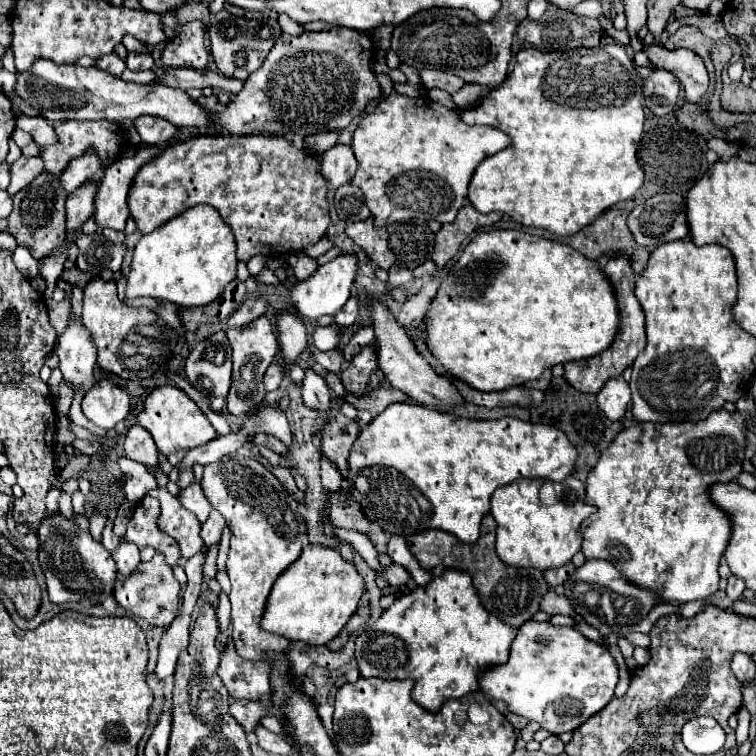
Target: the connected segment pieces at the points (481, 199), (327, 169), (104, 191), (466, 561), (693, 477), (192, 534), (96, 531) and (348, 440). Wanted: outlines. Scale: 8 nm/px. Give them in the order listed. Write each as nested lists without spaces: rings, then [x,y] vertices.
[[[611,43],[611,45],[601,45],[601,47],[593,47],[593,49],[565,49],[565,51],[539,51],[539,49],[521,49],[515,59],[513,59],[513,67],[507,75],[507,79],[495,87],[487,97],[483,97],[477,105],[469,107],[469,109],[461,109],[453,103],[451,95],[441,91],[441,89],[431,89],[429,91],[429,97],[441,105],[445,105],[447,109],[455,111],[467,125],[489,125],[489,127],[497,127],[499,131],[507,133],[511,137],[511,145],[491,157],[487,157],[485,161],[479,163],[479,167],[475,169],[471,181],[469,181],[469,201],[471,205],[479,211],[479,213],[493,213],[493,211],[501,211],[509,217],[513,217],[515,221],[519,221],[521,225],[527,225],[527,227],[541,227],[541,229],[547,229],[559,237],[563,235],[573,235],[577,233],[579,229],[583,229],[585,225],[589,225],[599,213],[603,213],[607,207],[619,203],[619,201],[625,201],[629,197],[635,195],[635,191],[643,185],[643,169],[639,167],[639,161],[637,161],[637,147],[639,147],[639,141],[641,141],[641,133],[643,133],[643,121],[645,121],[645,115],[643,115],[643,79],[637,75],[629,55],[627,55],[627,49],[619,43]]]
[[[337,143],[321,155],[321,173],[333,189],[337,189],[343,183],[349,183],[355,169],[357,159],[353,155],[351,145]]]
[[[145,147],[137,151],[133,157],[127,159],[117,159],[117,163],[109,165],[105,169],[105,177],[97,189],[95,195],[95,223],[99,229],[115,229],[123,231],[125,223],[129,219],[129,209],[127,209],[127,191],[131,187],[131,181],[139,167],[149,161],[149,157],[155,157],[163,147]]]
[[[485,515],[481,523],[481,537],[471,545],[461,543],[457,537],[451,537],[451,533],[445,531],[423,531],[415,537],[409,537],[409,545],[411,553],[425,571],[437,565],[467,571],[473,577],[473,587],[477,589],[483,607],[511,627],[521,627],[539,611],[541,597],[549,591],[549,585],[545,585],[543,571],[539,569],[517,569],[505,565],[495,553],[495,541],[491,539],[491,533],[495,533],[495,521],[491,515]]]
[[[725,409],[713,411],[705,421],[699,423],[671,423],[671,425],[649,425],[649,423],[639,423],[635,427],[627,427],[623,429],[615,441],[609,445],[609,449],[601,455],[599,463],[593,467],[593,471],[587,475],[587,503],[597,507],[597,513],[591,515],[589,519],[585,519],[581,523],[581,535],[583,535],[583,545],[581,551],[587,559],[607,559],[609,563],[613,563],[619,573],[631,583],[637,585],[641,589],[653,591],[663,603],[687,603],[693,599],[707,599],[711,595],[715,595],[715,591],[719,589],[719,573],[717,573],[717,563],[727,547],[729,535],[731,535],[731,523],[725,517],[725,513],[715,507],[707,495],[709,485],[717,483],[717,481],[733,481],[737,479],[739,471],[741,471],[741,463],[743,463],[743,449],[745,449],[745,415],[735,411],[735,413],[727,413]]]
[[[159,489],[161,501],[161,517],[159,517],[159,527],[169,533],[173,539],[179,541],[181,553],[185,559],[197,553],[209,553],[209,547],[201,541],[201,523],[193,513],[189,513],[177,497],[173,497],[167,489]]]
[[[98,514],[90,517],[90,533],[97,541],[101,541],[101,534],[106,523],[106,517],[103,514]]]
[[[333,411],[327,419],[327,425],[323,427],[321,435],[321,451],[333,459],[341,471],[341,475],[347,475],[347,457],[353,441],[357,439],[359,425],[357,421],[345,417],[341,411]]]

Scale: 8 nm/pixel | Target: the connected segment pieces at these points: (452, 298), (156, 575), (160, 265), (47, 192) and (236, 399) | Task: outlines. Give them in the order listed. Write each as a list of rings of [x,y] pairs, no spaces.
[[[493,229],[493,231],[483,231],[477,233],[473,237],[473,241],[465,247],[463,255],[457,259],[457,263],[453,265],[453,271],[445,277],[445,281],[441,283],[437,297],[431,303],[431,309],[425,315],[425,343],[429,353],[435,357],[437,365],[455,381],[463,381],[469,387],[477,389],[477,391],[503,391],[515,385],[523,385],[531,379],[537,379],[545,369],[551,369],[553,365],[559,363],[567,363],[567,361],[577,361],[577,359],[587,359],[593,357],[597,353],[601,353],[603,349],[607,349],[613,341],[613,333],[617,333],[617,325],[619,325],[619,313],[617,313],[617,301],[615,301],[615,293],[613,287],[609,285],[609,281],[605,279],[605,275],[601,273],[601,267],[589,259],[585,259],[581,253],[577,253],[573,247],[557,243],[557,241],[549,241],[537,235],[529,235],[523,231],[509,231],[509,229]]]
[[[157,553],[149,563],[143,561],[129,579],[117,577],[117,581],[115,581],[115,599],[117,599],[119,607],[129,609],[133,615],[143,617],[145,621],[149,621],[157,627],[169,627],[171,621],[177,617],[179,591],[181,591],[181,587],[175,581],[171,567],[165,563],[161,553]]]
[[[195,205],[137,241],[125,297],[155,297],[181,307],[201,307],[223,293],[225,285],[235,279],[235,269],[233,233],[213,207]]]
[[[41,173],[39,177],[35,177],[31,185],[21,189],[13,197],[13,211],[7,217],[9,231],[19,245],[31,251],[35,259],[47,257],[65,241],[65,199],[67,195],[61,189],[59,179],[49,173]]]
[[[265,315],[255,319],[251,325],[243,329],[227,329],[227,337],[233,349],[233,379],[231,379],[231,389],[227,395],[227,411],[235,417],[245,417],[253,413],[253,409],[259,409],[261,407],[259,403],[267,403],[263,375],[267,367],[271,365],[271,361],[279,355],[281,345],[279,345],[279,339],[275,335],[271,321]]]

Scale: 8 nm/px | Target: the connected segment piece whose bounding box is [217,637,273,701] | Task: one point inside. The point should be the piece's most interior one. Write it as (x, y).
(251, 680)

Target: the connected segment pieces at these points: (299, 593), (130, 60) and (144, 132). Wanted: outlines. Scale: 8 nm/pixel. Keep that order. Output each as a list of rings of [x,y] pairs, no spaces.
[[[307,545],[299,561],[295,561],[275,581],[261,619],[261,627],[289,641],[327,645],[333,637],[337,637],[337,633],[355,613],[363,593],[363,577],[357,573],[351,561],[345,561],[337,549]]]
[[[129,53],[125,63],[127,63],[127,67],[129,67],[131,71],[145,71],[145,69],[153,69],[153,57],[151,57],[151,55]]]
[[[149,115],[137,117],[133,121],[133,127],[137,129],[141,141],[147,145],[165,145],[177,133],[177,127],[171,125],[169,121],[159,119],[159,117],[149,117]]]

